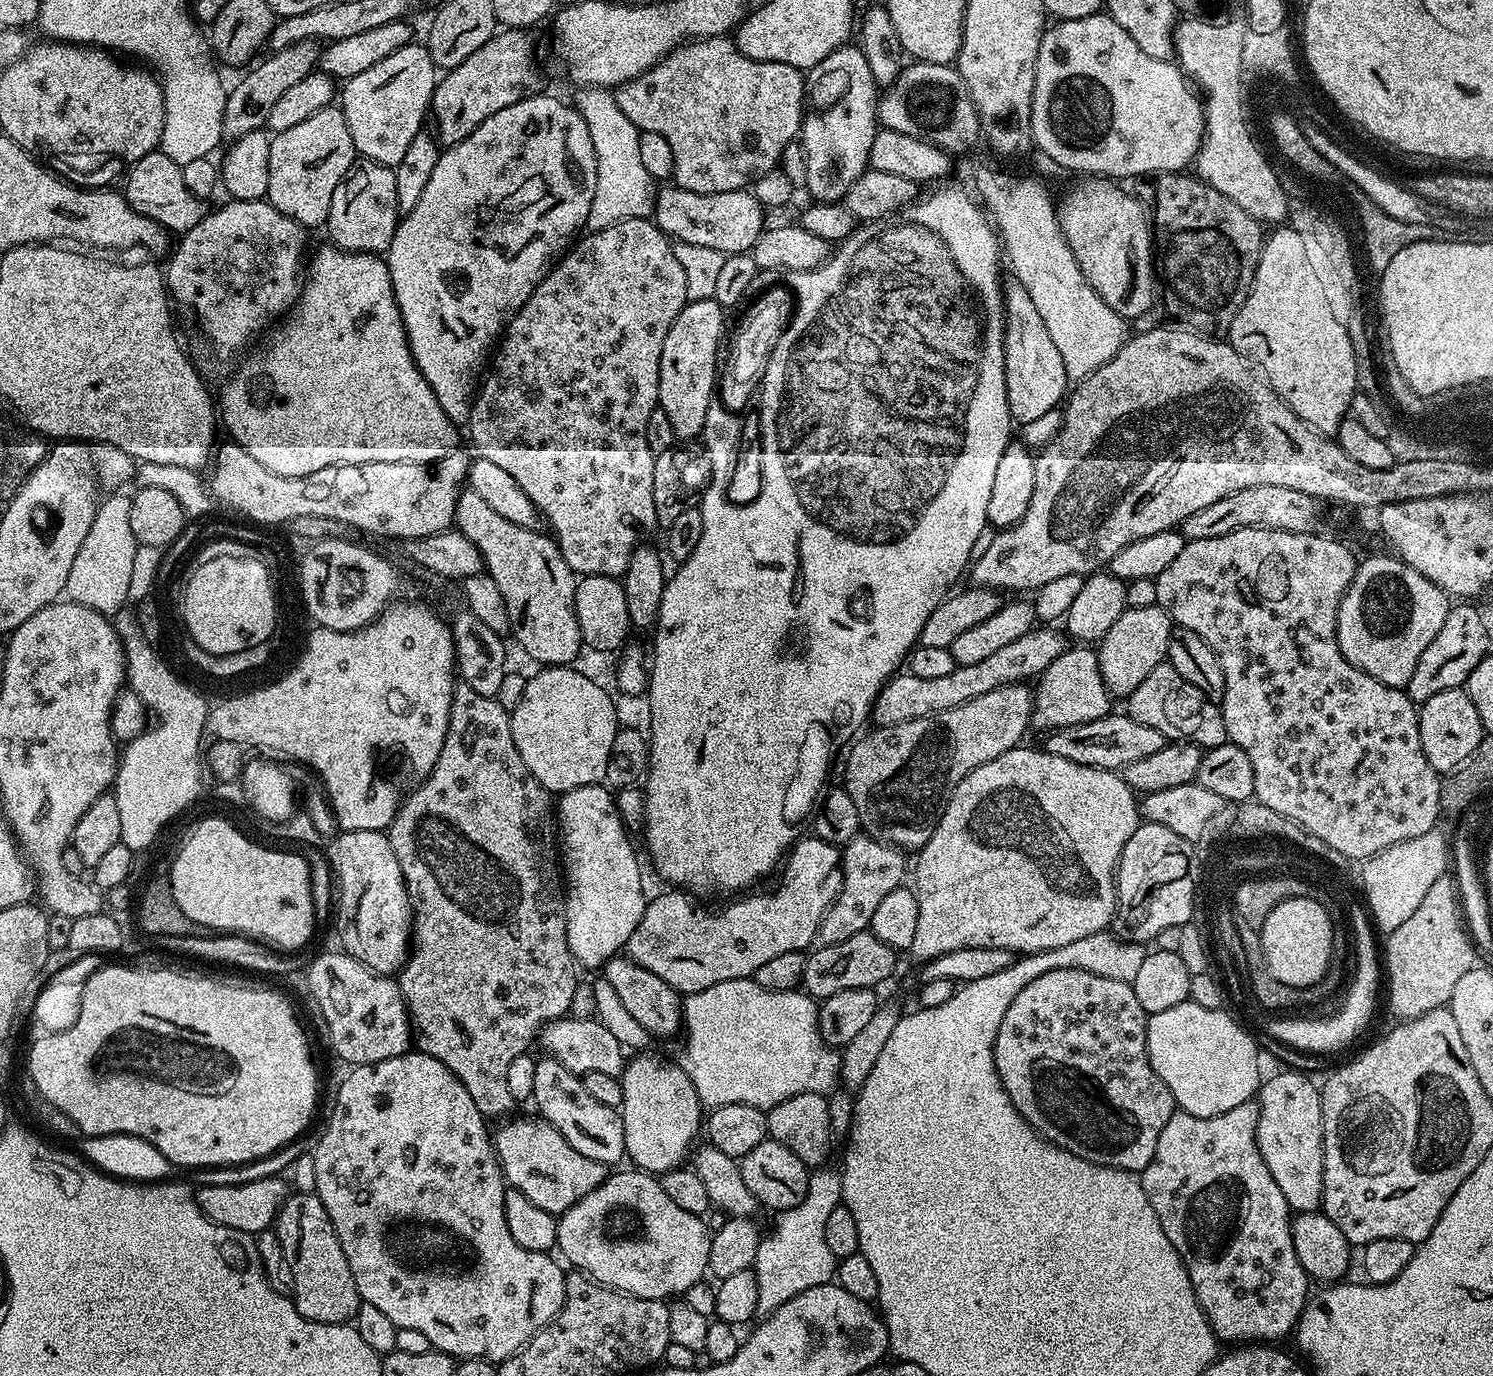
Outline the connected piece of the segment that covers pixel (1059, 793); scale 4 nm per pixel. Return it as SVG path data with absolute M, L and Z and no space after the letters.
M1017 746L1006 750L998 758L994 758L990 762L986 762L982 766L978 766L970 774L966 774L966 778L962 778L962 782L958 782L952 789L952 796L948 799L946 810L942 814L942 818L938 822L938 826L934 830L934 834L926 841L923 848L919 849L916 860L916 884L914 883L914 891L918 898L918 930L914 930L914 942L910 949L910 955L917 962L933 960L942 954L950 954L950 950L970 950L970 946L980 946L982 948L1001 948L1002 950L1010 950L1013 954L1031 954L1034 952L1049 952L1058 946L1067 946L1070 942L1078 942L1078 938L1090 938L1090 934L1098 934L1105 931L1111 925L1112 918L1116 913L1116 863L1120 860L1122 850L1126 846L1126 842L1130 842L1130 834L1134 834L1136 827L1142 822L1142 813L1138 807L1137 793L1124 781L1123 775L1117 774L1115 771L1106 768L1091 768L1090 766L1082 766L1078 762L1070 762L1061 756L1055 756L1049 752L1036 748L1024 748L1025 746Z

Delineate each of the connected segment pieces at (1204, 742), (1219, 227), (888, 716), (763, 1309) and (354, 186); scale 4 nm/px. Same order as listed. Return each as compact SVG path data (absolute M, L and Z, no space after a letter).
M1167 662L1154 666L1144 681L1126 697L1127 715L1133 716L1142 726L1154 726L1172 742L1191 742L1199 744L1201 749L1217 748L1229 743L1224 719L1217 701L1209 700L1198 686L1190 686L1178 670Z
M1183 171L1162 172L1155 177L1156 193L1152 196L1152 208L1150 204L1150 224L1154 229L1154 268L1158 273L1159 283L1160 280L1164 283L1164 308L1176 319L1173 321L1185 329L1199 332L1201 336L1224 338L1227 337L1238 310L1244 305L1244 300L1248 297L1248 291L1252 288L1252 279L1256 273L1260 251L1266 239L1266 232L1260 221L1255 220L1250 214L1246 214L1246 210L1242 210L1242 206L1230 202L1230 198L1226 198L1226 194L1214 190L1214 186L1210 186L1205 180L1201 180L1195 175L1184 175L1188 174Z
M1052 626L1035 627L977 664L957 665L945 677L919 678L909 672L899 673L885 684L876 697L871 719L877 720L875 723L881 728L894 726L898 722L933 716L942 710L954 710L954 706L962 706L966 701L972 701L981 694L1001 688L1002 685L1033 679L1044 672L1050 666L1050 662L1054 662L1054 658L1064 653L1065 633L1055 632L1054 629L1056 628Z
M821 1166L808 1177L806 1198L798 1206L779 1213L772 1233L765 1235L758 1246L754 1271L758 1278L757 1313L767 1314L790 1302L802 1290L829 1283L835 1277L838 1257L826 1246L826 1222L834 1209L841 1207L841 1173L832 1166Z
M357 159L346 170L334 198L326 221L328 236L333 245L346 252L387 253L396 233L402 213L398 210L398 190L394 190L394 171L373 160Z

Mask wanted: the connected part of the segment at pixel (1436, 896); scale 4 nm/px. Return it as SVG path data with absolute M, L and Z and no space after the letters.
M1451 875L1440 876L1422 906L1398 926L1398 930L1387 933L1388 945L1382 952L1388 955L1386 964L1386 988L1388 984L1388 1004L1401 1021L1425 1016L1430 1010L1443 1008L1454 994L1462 974L1466 974L1477 963L1477 949L1465 923L1461 908L1459 890Z

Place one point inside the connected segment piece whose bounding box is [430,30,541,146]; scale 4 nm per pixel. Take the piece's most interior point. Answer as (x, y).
(501, 73)

